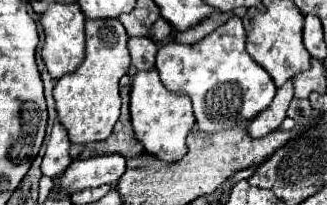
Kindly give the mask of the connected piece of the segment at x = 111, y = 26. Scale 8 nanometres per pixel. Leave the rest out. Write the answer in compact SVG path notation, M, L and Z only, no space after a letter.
M86 19L86 59L76 71L60 77L54 87L58 119L72 143L102 141L112 133L120 115L118 81L130 67L126 41L128 33L118 19Z

